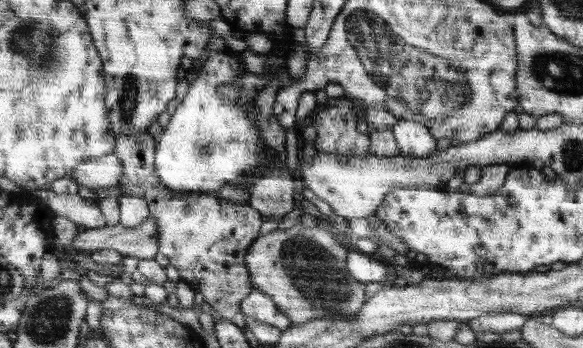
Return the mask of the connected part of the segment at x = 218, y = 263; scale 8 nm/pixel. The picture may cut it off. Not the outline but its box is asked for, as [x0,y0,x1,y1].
[114,133,263,330]

